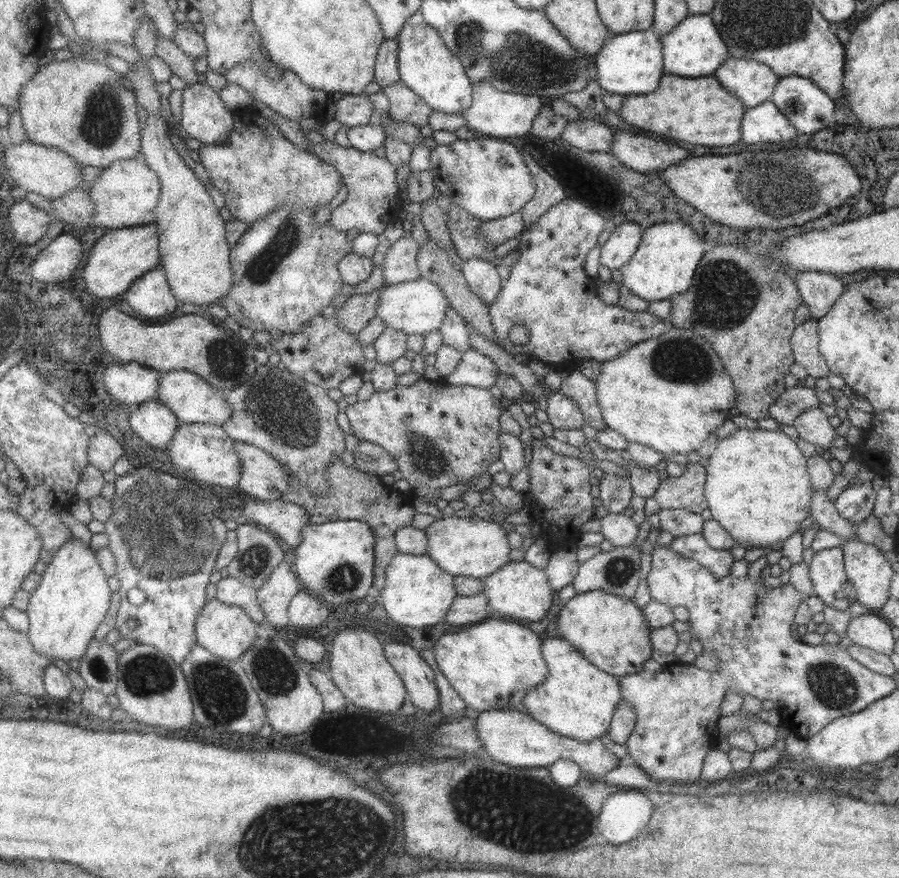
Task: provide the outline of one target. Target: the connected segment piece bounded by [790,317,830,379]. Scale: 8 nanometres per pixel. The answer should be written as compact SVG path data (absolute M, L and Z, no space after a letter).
M811 317L793 329L790 345L794 362L805 368L807 376L815 379L826 377L830 370L818 351L817 319Z

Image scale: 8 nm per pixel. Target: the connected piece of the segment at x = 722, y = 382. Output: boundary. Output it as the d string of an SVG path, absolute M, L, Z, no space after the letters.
M670 327L663 334L637 343L625 350L625 352L614 356L611 360L603 361L600 368L601 370L598 370L598 374L595 375L596 379L593 384L595 384L595 394L597 395L597 402L603 417L603 422L611 430L615 430L615 432L621 434L628 442L636 442L643 446L650 446L653 450L661 452L664 455L675 453L687 455L689 452L693 452L693 450L699 450L701 445L706 443L707 436L713 434L725 422L725 419L731 416L729 409L733 408L735 397L733 382L725 374L725 369L719 355L705 342L705 338L697 336L692 330Z

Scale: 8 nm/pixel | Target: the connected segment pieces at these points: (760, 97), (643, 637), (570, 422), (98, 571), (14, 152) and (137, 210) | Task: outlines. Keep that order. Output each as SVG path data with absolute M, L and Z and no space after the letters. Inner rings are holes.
M727 57L714 77L746 108L770 100L778 76L766 65L751 59Z
M592 590L573 595L562 607L557 618L556 636L569 641L583 658L593 666L616 677L643 670L643 662L650 658L651 631L642 608L627 597Z
M558 390L549 393L546 398L546 414L553 428L580 429L584 424L582 412L576 402L561 394Z
M79 538L69 539L47 565L43 580L31 595L27 610L31 621L28 635L35 648L49 658L81 660L95 638L99 624L109 614L111 594L96 552Z
M25 140L18 145L7 147L4 155L6 156L2 164L4 172L17 188L53 200L84 186L84 166L62 148Z
M142 156L129 160L115 161L88 190L97 205L92 225L110 229L122 229L153 223L155 208L160 198L160 179L153 169L147 166Z

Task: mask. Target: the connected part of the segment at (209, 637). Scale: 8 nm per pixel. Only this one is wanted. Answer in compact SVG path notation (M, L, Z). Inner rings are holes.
M217 599L208 600L197 613L195 624L196 644L225 660L236 661L256 637L255 624L238 606L227 606Z

